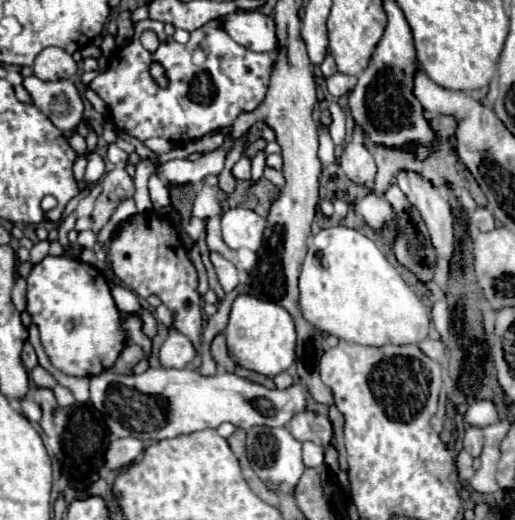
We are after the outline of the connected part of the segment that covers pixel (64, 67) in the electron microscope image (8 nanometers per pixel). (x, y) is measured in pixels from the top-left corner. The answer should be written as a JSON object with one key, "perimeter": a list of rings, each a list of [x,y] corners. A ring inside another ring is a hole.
{"perimeter":[[[46,47],[32,65],[34,75],[42,81],[70,79],[76,73],[76,61],[60,47]]]}

